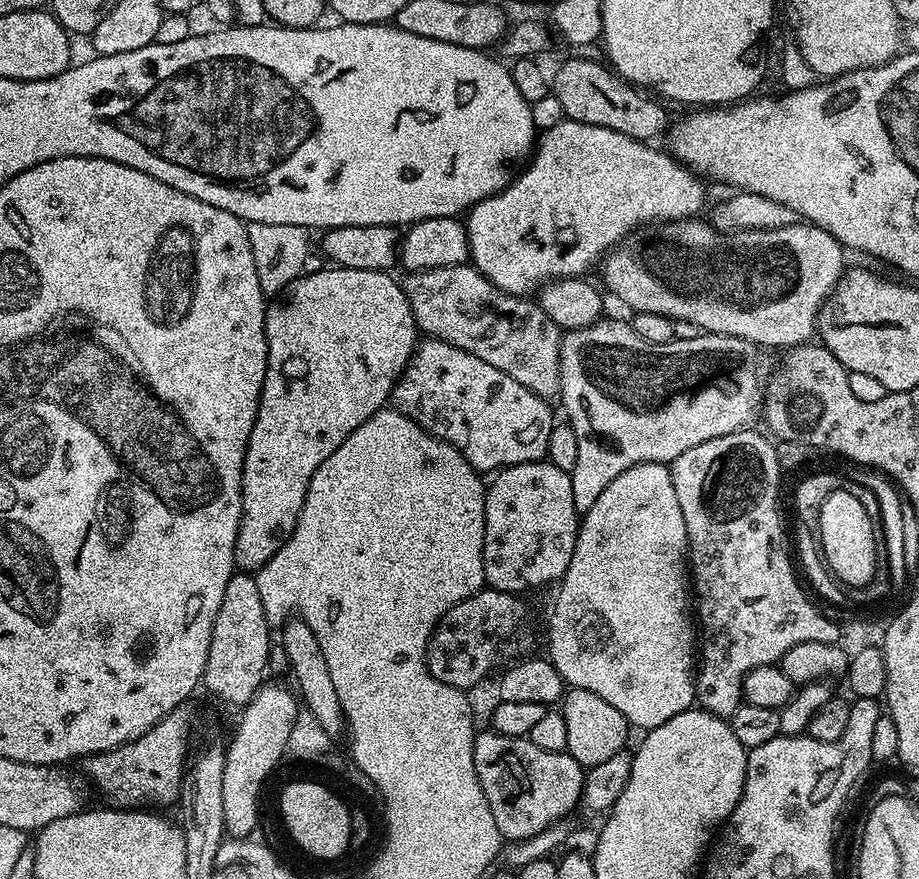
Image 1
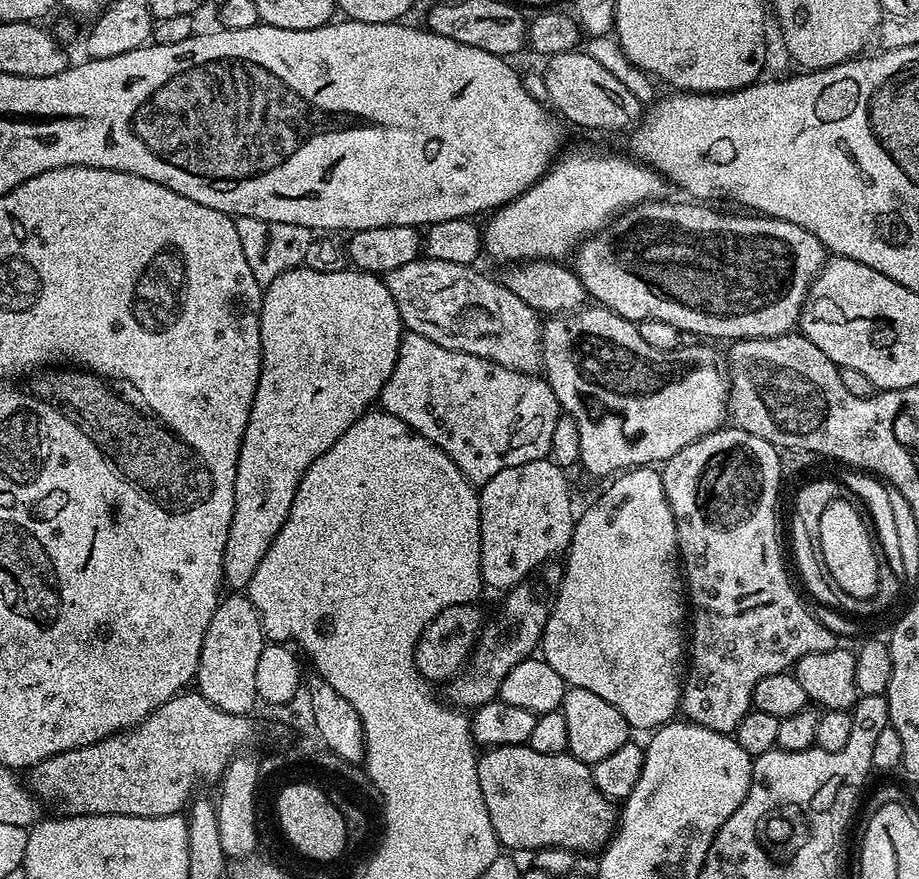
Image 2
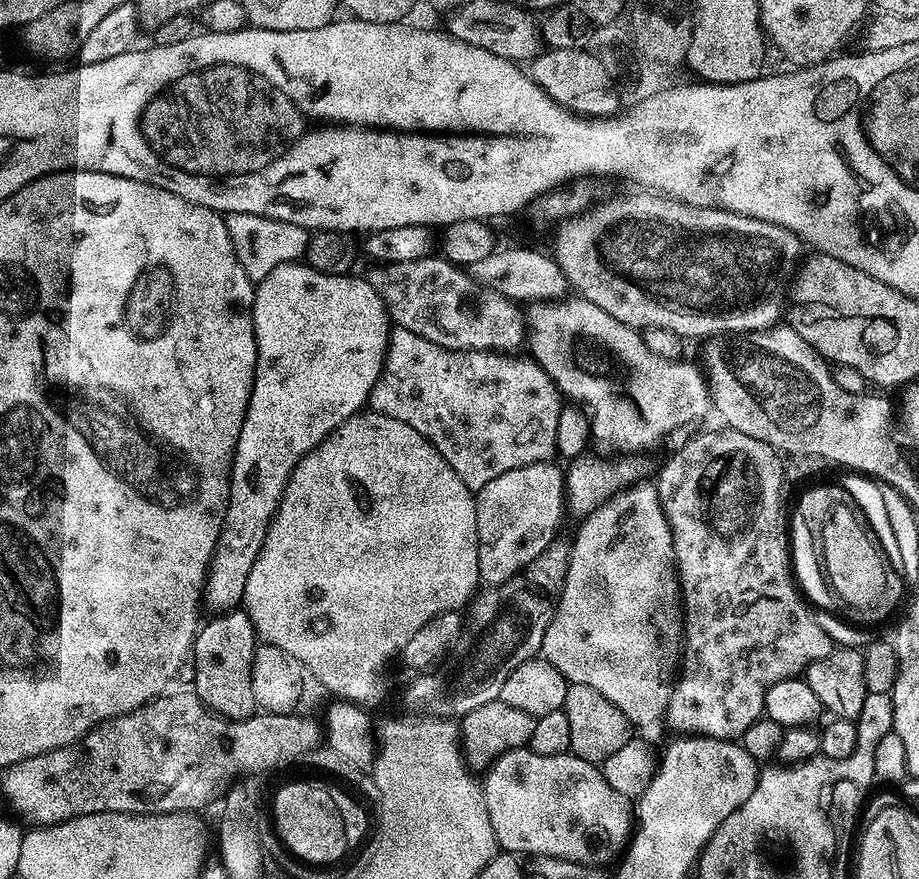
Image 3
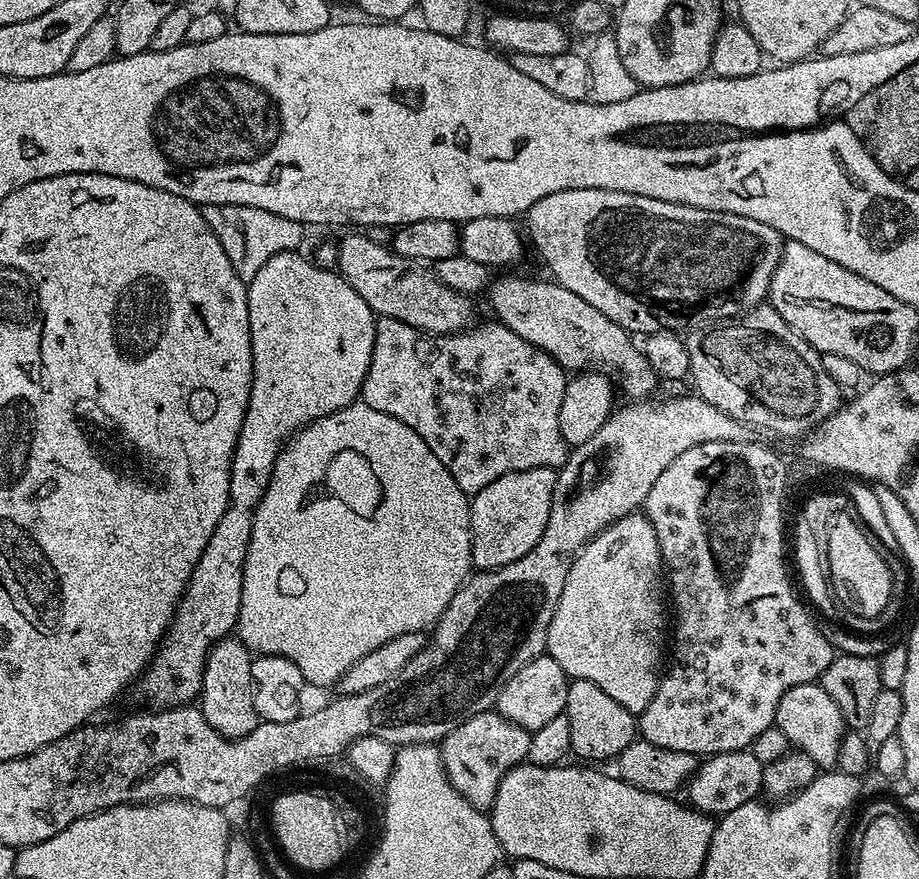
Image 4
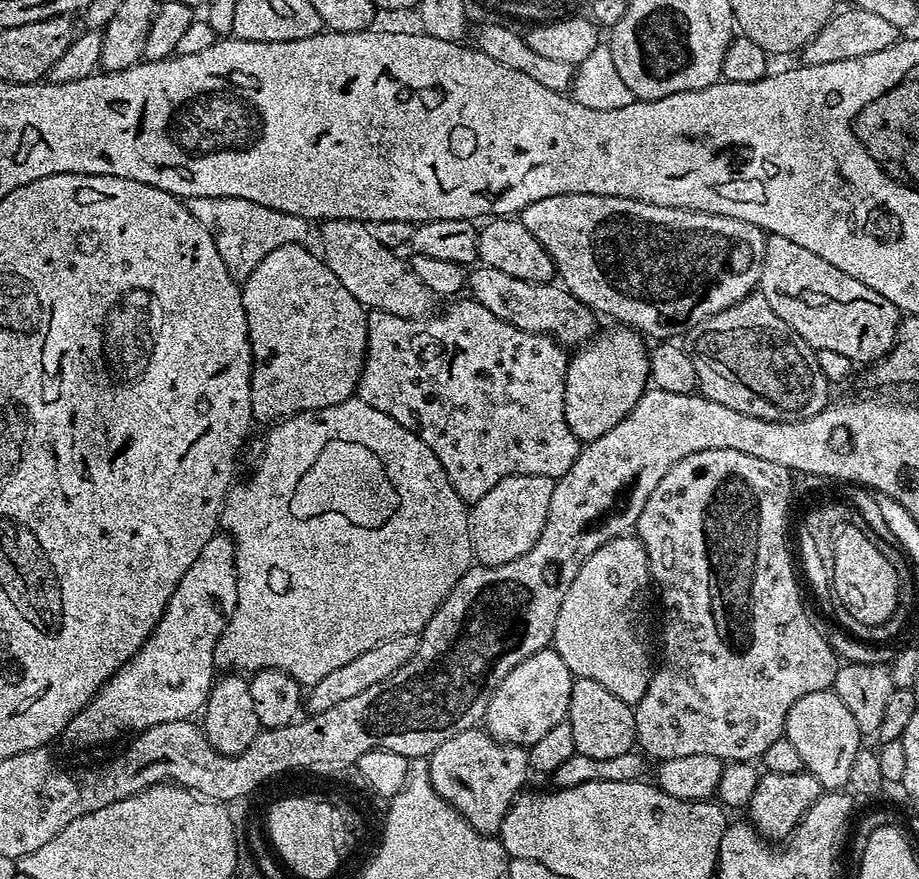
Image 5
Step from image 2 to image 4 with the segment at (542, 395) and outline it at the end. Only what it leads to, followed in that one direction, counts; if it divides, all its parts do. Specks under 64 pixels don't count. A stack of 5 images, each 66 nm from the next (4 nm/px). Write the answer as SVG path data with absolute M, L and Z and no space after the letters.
M379 317L376 321L376 333L374 334L374 354L370 358L370 370L364 379L364 385L360 387L362 403L366 406L374 406L374 410L382 410L382 414L390 414L390 418L398 418L398 422L406 422L426 446L450 470L454 482L466 494L474 494L494 478L502 478L502 474L511 472L521 472L522 470L534 470L535 468L555 468L557 470L564 467L568 461L570 446L562 438L562 430L558 422L558 414L562 410L564 401L564 391L568 385L569 377L565 369L560 367L560 363L554 358L550 358L542 348L535 348L526 338L518 338L514 330L510 330L506 325L499 322L484 324L481 328L477 326L469 327L463 332L454 332L451 336L433 336L431 332L419 332L414 326L406 326L406 322L398 322L398 318Z

